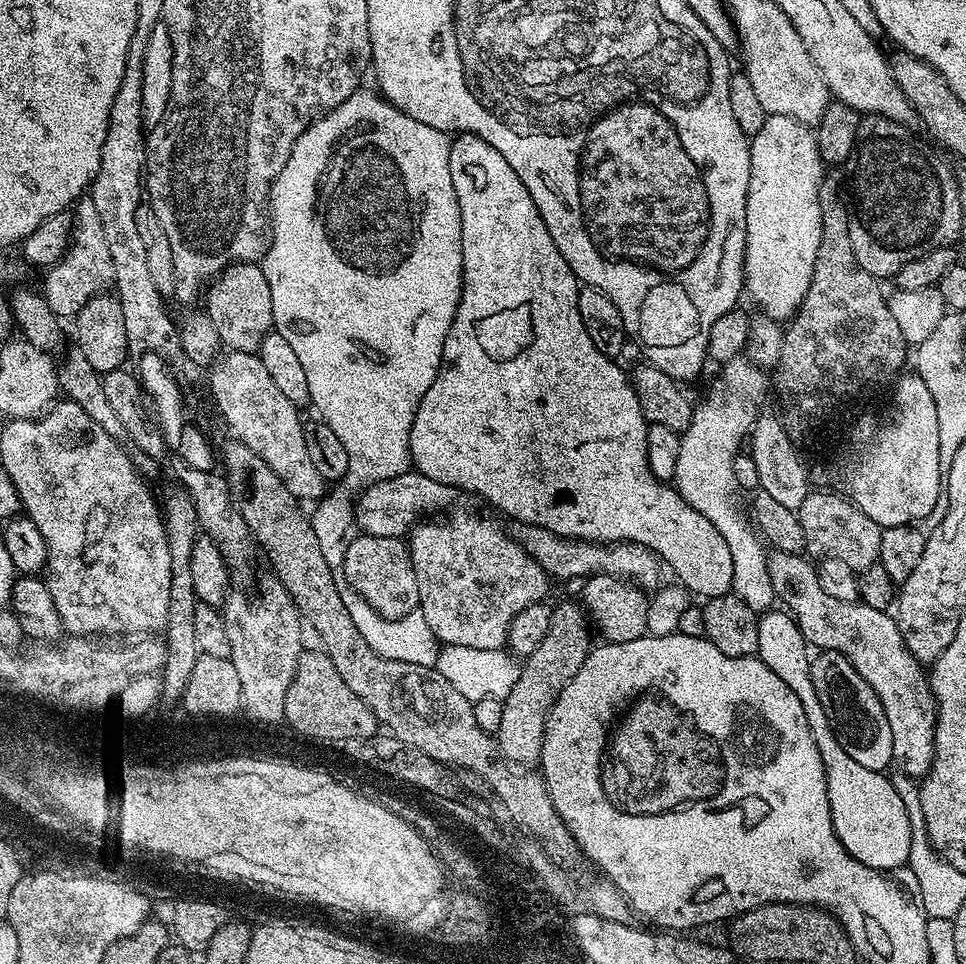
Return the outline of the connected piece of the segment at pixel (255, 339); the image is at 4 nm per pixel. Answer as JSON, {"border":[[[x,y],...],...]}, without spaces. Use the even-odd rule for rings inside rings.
{"border":[[[259,263],[228,265],[207,285],[202,304],[208,307],[206,314],[210,322],[214,322],[214,330],[218,330],[218,338],[225,349],[259,353],[262,338],[273,331],[270,286]]]}

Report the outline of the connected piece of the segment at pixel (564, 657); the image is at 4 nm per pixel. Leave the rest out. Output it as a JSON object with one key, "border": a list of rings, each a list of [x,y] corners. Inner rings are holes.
{"border":[[[557,603],[553,607],[546,638],[538,642],[538,650],[523,657],[518,682],[514,682],[514,690],[510,690],[502,704],[502,720],[494,733],[494,739],[501,756],[509,764],[532,766],[539,761],[548,712],[554,706],[558,694],[562,694],[570,678],[578,674],[582,662],[592,651],[594,641],[591,635],[589,617],[579,603]]]}

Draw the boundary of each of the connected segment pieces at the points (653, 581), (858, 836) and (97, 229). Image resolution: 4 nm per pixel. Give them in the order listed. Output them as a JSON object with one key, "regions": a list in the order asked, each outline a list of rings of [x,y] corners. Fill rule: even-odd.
{"regions":[[[[511,521],[508,533],[528,554],[535,558],[549,577],[556,578],[587,578],[591,575],[619,576],[636,583],[646,590],[655,589],[660,583],[659,556],[640,543],[616,541],[608,544],[595,544],[592,541],[570,540],[554,536],[552,532],[542,527],[520,521]]],[[[769,610],[758,619],[756,656],[763,664],[770,666],[770,670],[774,670],[774,674],[778,674],[778,678],[782,678],[782,682],[794,690],[798,702],[802,702],[802,714],[806,714],[814,746],[818,746],[818,758],[822,758],[834,834],[846,851],[866,866],[886,873],[903,868],[908,862],[914,827],[910,822],[910,810],[906,802],[902,802],[902,794],[894,790],[891,779],[884,772],[866,770],[866,766],[854,762],[854,758],[842,750],[842,742],[838,742],[832,720],[822,702],[818,702],[818,690],[814,690],[810,646],[804,640],[795,617],[784,610],[776,611]]],[[[85,194],[76,201],[72,212],[71,244],[64,256],[43,274],[43,298],[58,318],[75,317],[90,297],[107,293],[115,285],[114,262],[110,262],[106,233],[102,231],[102,222],[98,219],[98,209],[94,207],[91,195]]]]}

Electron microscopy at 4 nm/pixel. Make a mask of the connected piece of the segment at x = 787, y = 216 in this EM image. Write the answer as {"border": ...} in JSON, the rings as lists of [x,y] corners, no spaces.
{"border":[[[769,116],[762,130],[751,137],[750,147],[744,287],[763,315],[784,322],[796,315],[814,278],[814,258],[818,258],[818,242],[822,242],[820,183],[826,175],[826,165],[820,158],[813,129],[789,116]]]}

